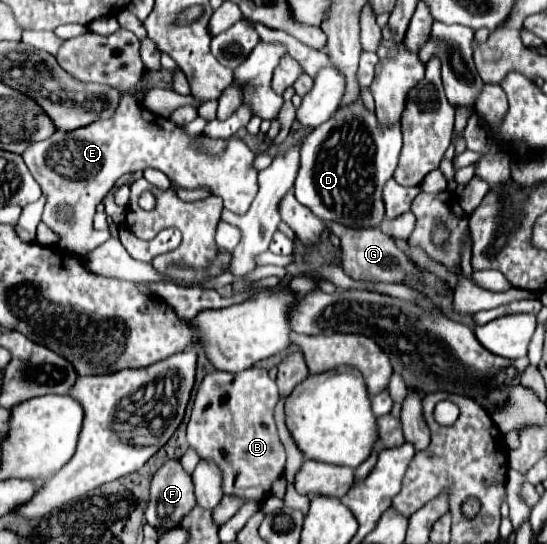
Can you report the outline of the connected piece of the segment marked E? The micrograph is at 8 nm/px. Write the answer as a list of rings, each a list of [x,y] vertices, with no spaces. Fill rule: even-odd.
[[[125,95],[111,119],[91,123],[75,131],[57,131],[45,141],[31,143],[23,153],[33,179],[47,193],[43,223],[61,235],[61,249],[85,257],[111,237],[109,230],[93,229],[95,207],[109,193],[113,183],[127,171],[155,167],[163,171],[177,189],[209,189],[223,199],[231,213],[247,213],[257,195],[257,169],[253,167],[255,153],[239,137],[229,137],[227,147],[219,155],[203,153],[195,147],[197,135],[177,127],[171,119],[151,113],[137,99]]]

